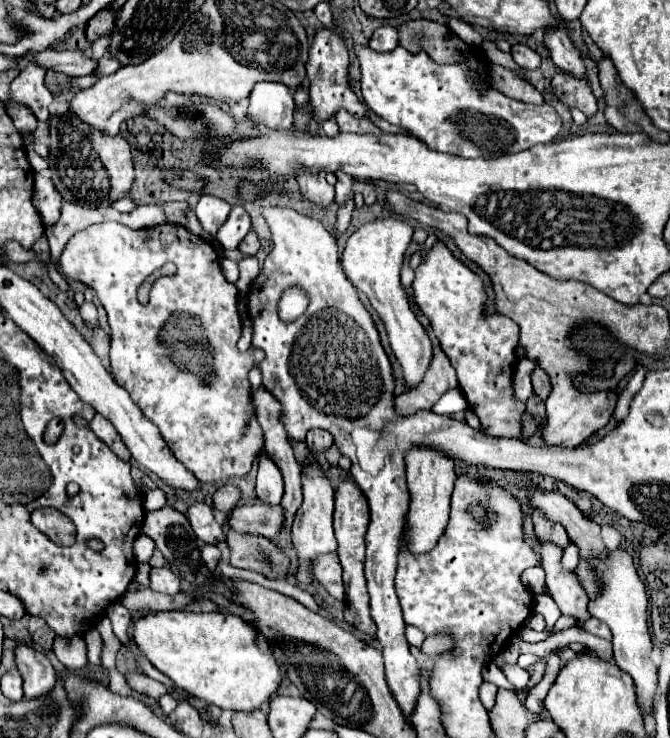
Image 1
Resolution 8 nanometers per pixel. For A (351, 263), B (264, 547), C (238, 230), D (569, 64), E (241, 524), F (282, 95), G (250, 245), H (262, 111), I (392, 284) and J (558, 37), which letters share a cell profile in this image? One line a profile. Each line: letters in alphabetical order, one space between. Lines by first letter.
A I
B
C
D J
E
F H
G

